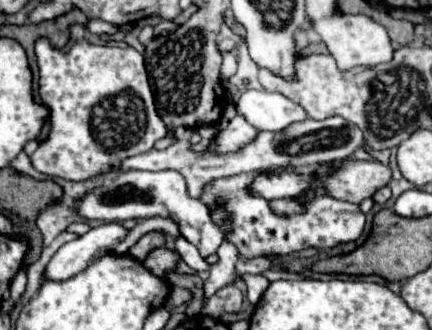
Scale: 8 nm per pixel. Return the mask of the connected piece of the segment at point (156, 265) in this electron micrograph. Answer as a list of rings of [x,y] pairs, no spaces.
[[[155,249],[145,261],[143,265],[157,277],[167,279],[167,271],[175,271],[177,269],[177,255],[169,249]]]

